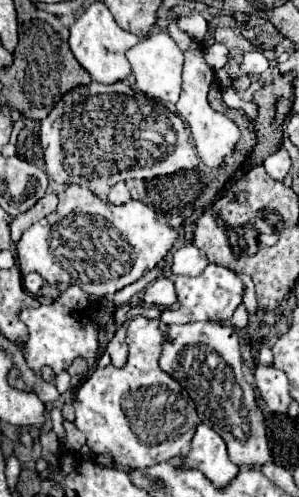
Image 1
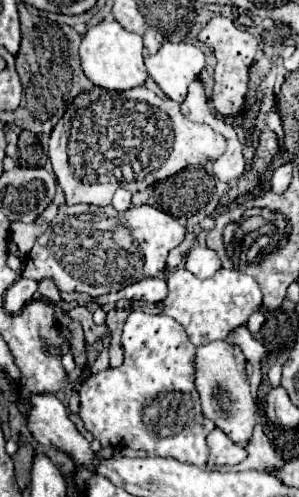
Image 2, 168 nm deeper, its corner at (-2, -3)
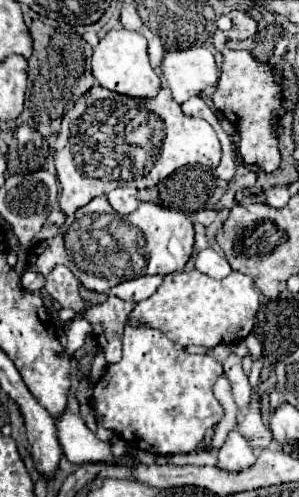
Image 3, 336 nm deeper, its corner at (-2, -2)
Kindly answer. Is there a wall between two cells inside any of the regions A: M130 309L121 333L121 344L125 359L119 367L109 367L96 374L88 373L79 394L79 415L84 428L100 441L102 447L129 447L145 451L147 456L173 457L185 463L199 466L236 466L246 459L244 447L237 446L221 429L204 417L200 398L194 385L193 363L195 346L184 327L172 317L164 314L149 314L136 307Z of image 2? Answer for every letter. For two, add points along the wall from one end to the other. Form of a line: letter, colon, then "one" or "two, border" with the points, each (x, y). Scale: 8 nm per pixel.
A: two, border (214, 427), (205, 438), (208, 449), (207, 465)

